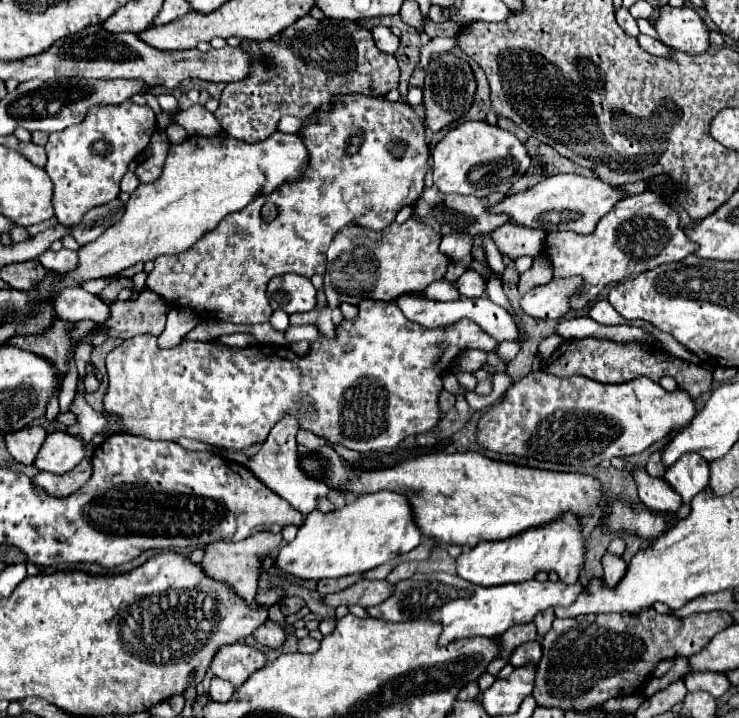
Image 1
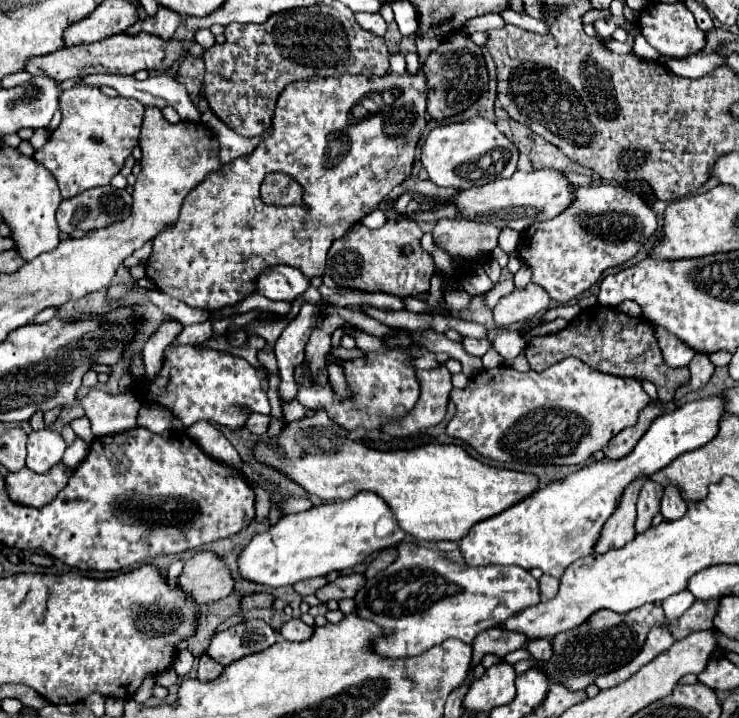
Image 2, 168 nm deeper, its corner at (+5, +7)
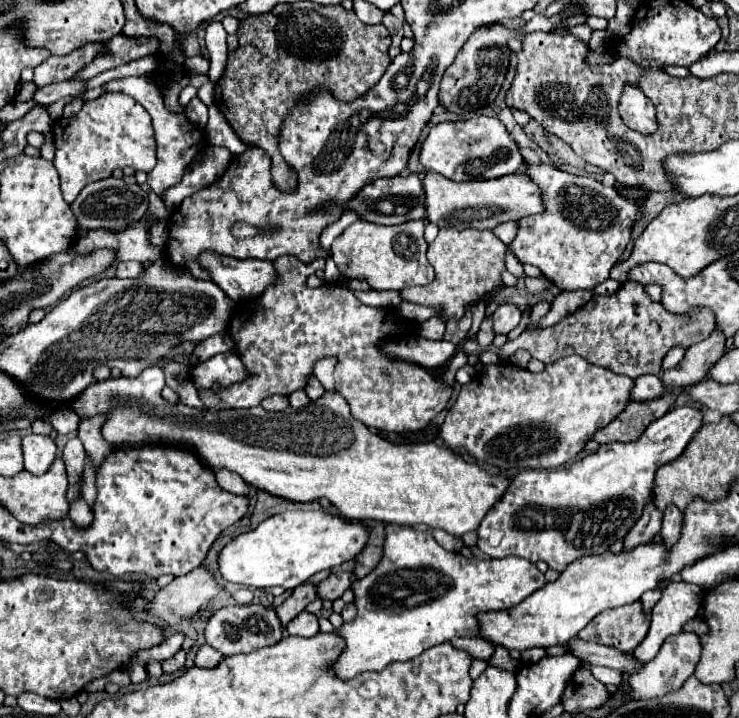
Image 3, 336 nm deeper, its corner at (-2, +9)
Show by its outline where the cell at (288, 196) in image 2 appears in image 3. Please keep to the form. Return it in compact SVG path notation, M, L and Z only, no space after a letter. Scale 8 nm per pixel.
M295 2L295 4L279 4L271 10L271 14L263 14L263 18L243 18L237 30L239 48L229 52L227 66L219 82L215 84L215 102L235 134L247 144L265 150L271 157L271 178L279 192L293 192L297 188L297 174L291 166L283 162L277 150L277 136L283 122L283 116L295 106L297 98L305 96L311 88L329 88L341 100L355 100L363 92L367 92L373 84L379 82L391 58L387 54L391 46L391 36L383 24L369 26L363 24L353 10L345 10L343 6L321 6L313 2Z

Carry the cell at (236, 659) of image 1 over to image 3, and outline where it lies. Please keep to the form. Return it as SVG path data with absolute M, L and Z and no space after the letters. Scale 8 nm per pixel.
M227 606L217 610L205 628L205 640L209 646L219 650L223 656L233 656L233 654L249 654L265 646L273 646L283 638L283 626L279 622L279 616L271 608L263 606Z

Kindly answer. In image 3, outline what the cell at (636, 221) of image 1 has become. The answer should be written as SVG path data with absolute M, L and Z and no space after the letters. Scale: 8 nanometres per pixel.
M547 164L529 166L527 174L545 190L547 210L517 222L519 232L509 244L511 252L519 262L537 266L561 292L593 290L609 278L609 270L621 260L633 226L643 218L641 206L591 176L573 176Z

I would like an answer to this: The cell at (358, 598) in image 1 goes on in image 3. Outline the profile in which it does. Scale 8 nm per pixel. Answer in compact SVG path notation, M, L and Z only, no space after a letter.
M335 572L327 580L319 582L319 596L323 600L337 600L357 580L353 572Z

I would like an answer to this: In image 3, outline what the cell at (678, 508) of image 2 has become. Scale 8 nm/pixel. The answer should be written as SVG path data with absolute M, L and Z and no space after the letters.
M667 506L665 508L663 528L661 528L661 538L663 538L665 546L673 546L679 540L681 520L683 520L683 512L677 506Z

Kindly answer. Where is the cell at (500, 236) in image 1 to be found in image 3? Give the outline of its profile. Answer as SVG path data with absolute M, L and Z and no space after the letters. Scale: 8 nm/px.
M441 228L439 236L435 238L435 242L429 244L429 250L427 250L427 260L435 268L435 280L425 286L405 288L405 290L401 290L401 296L407 302L417 302L417 304L425 304L425 306L441 306L445 310L443 320L459 320L463 316L467 304L479 302L485 294L489 294L501 286L501 272L505 270L505 266L503 266L505 250L507 250L507 246L491 230Z

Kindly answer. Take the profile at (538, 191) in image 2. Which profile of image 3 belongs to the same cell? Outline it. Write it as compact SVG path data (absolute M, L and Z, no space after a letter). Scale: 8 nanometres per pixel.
M425 172L423 178L427 220L453 228L477 228L493 230L501 222L519 222L521 218L541 214L545 210L543 192L527 174L511 174L493 180L473 180L473 182L451 182L437 172Z

